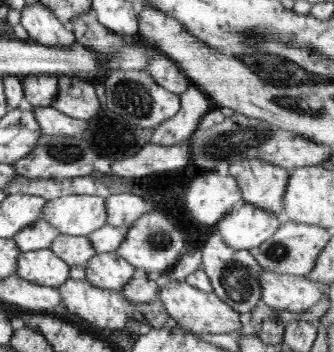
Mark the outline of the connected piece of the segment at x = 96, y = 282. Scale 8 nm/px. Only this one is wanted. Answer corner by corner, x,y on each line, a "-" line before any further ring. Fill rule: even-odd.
115,251
97,253
85,266
86,280
92,286
121,291
134,276
135,269

